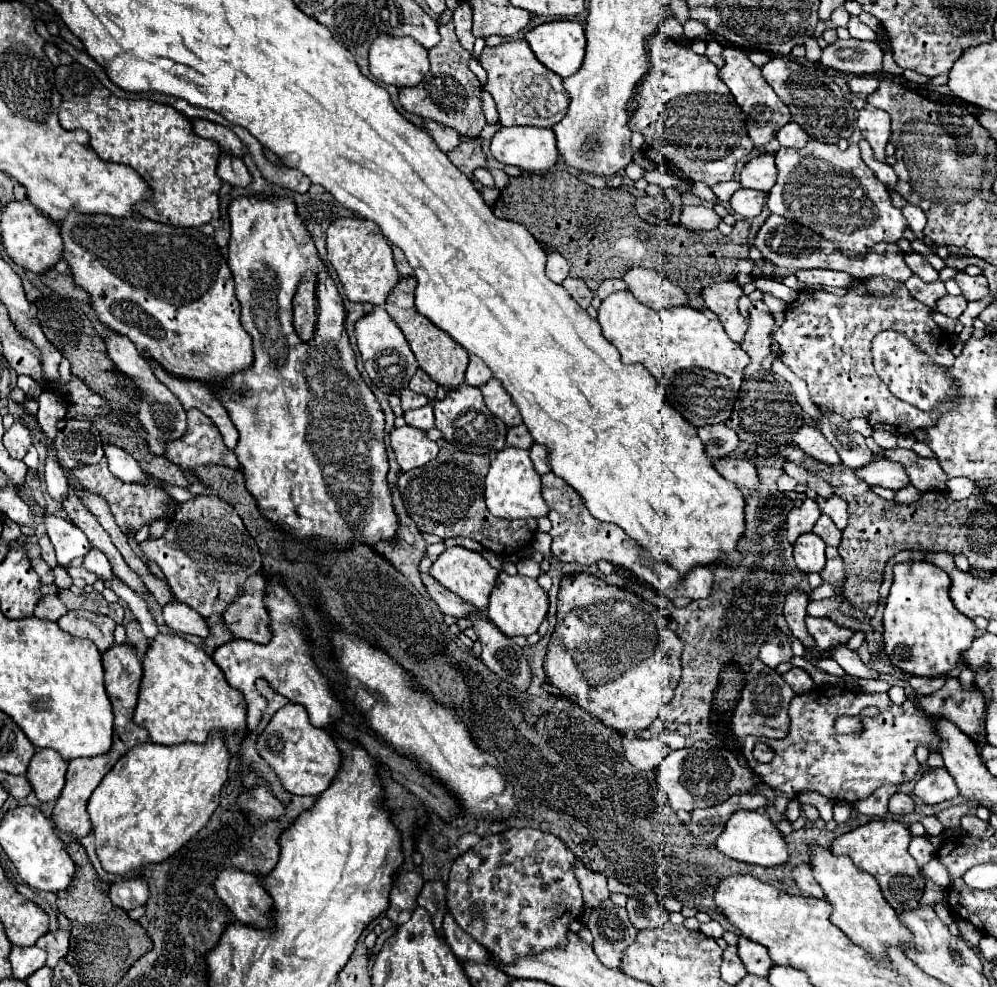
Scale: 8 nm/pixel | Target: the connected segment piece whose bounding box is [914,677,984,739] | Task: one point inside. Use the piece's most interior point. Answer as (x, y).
(964, 707)

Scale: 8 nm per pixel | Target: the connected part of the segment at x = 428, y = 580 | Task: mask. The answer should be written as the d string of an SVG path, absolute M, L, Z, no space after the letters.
M420 573L420 577L422 577L422 583L424 583L428 595L436 601L436 605L442 613L452 615L452 617L466 617L468 613L472 613L476 609L474 605L462 601L458 595L450 593L446 587L438 585L438 581L434 581L434 577L430 577L428 573Z

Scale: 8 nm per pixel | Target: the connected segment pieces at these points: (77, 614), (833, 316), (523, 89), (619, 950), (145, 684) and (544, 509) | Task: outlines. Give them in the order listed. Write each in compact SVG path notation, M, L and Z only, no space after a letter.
M68 611L58 619L60 629L74 637L90 639L98 647L98 651L106 651L114 645L114 627L116 623L110 617L92 613L92 611Z
M888 277L856 279L844 297L826 291L800 291L798 299L788 305L786 319L776 329L774 339L782 347L782 363L790 367L796 377L806 381L810 399L820 409L830 409L848 421L862 417L872 429L908 435L912 429L936 425L940 417L950 413L950 409L958 409L958 401L950 399L934 405L932 411L920 411L890 393L876 375L870 357L872 339L882 331L898 331L910 337L922 353L942 367L954 363L950 337L932 321L930 309L910 297L904 283Z
M526 39L506 41L498 47L484 47L480 65L488 73L484 91L488 91L498 107L502 125L536 125L554 127L568 109L568 93L562 87L562 77L548 71L532 53Z
M604 901L600 907L592 909L588 929L594 935L592 947L598 959L610 969L620 969L622 955L638 933L630 923L626 909L616 907L612 901Z
M158 635L142 661L144 677L140 685L134 723L148 729L150 739L160 745L180 745L186 741L204 743L212 729L222 733L222 739L232 755L240 755L240 745L246 735L246 701L244 695L228 685L222 669L200 647L178 635Z
M506 447L492 459L490 471L484 481L484 499L486 507L494 517L502 519L524 519L524 517L542 517L548 515L548 505L540 495L540 475L534 471L534 465L530 461L528 451Z

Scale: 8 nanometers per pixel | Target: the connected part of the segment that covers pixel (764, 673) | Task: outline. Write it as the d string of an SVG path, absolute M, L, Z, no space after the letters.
M754 659L746 673L746 685L740 693L740 701L732 715L732 731L738 737L746 737L746 735L758 735L768 739L786 737L790 727L790 719L788 719L790 699L792 699L790 685L786 685L786 681L782 681L782 677L774 669L768 669L760 659Z

